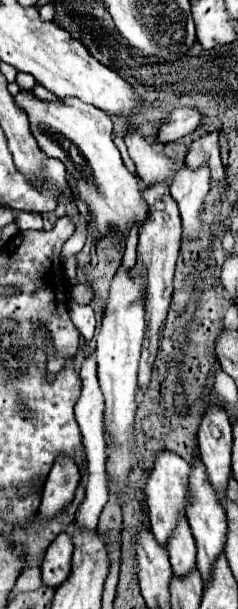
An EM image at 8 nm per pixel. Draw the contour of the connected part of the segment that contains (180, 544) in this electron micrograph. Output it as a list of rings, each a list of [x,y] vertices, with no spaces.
[[[182,518],[182,526],[178,526],[178,530],[174,530],[174,538],[170,538],[170,564],[174,570],[174,576],[184,578],[186,574],[190,574],[196,566],[196,542],[194,536],[190,532],[190,526],[186,522],[186,518]]]

